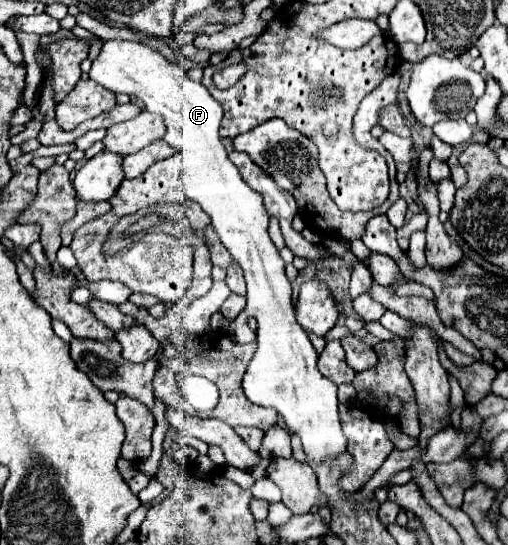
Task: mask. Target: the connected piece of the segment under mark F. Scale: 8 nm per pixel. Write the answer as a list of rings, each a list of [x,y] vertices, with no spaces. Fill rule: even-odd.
[[[103,41],[89,77],[113,93],[141,99],[145,111],[163,115],[167,125],[163,139],[181,155],[183,193],[211,217],[211,225],[219,233],[221,243],[245,271],[247,305],[229,326],[230,337],[246,344],[256,339],[248,319],[257,319],[257,351],[243,377],[245,397],[255,405],[275,409],[285,419],[287,429],[301,439],[305,455],[315,465],[347,453],[347,437],[339,419],[337,385],[319,373],[315,347],[295,319],[291,283],[285,277],[285,263],[269,239],[269,217],[265,215],[263,199],[241,179],[221,143],[219,125],[223,107],[201,83],[191,81],[177,63],[141,41]]]

